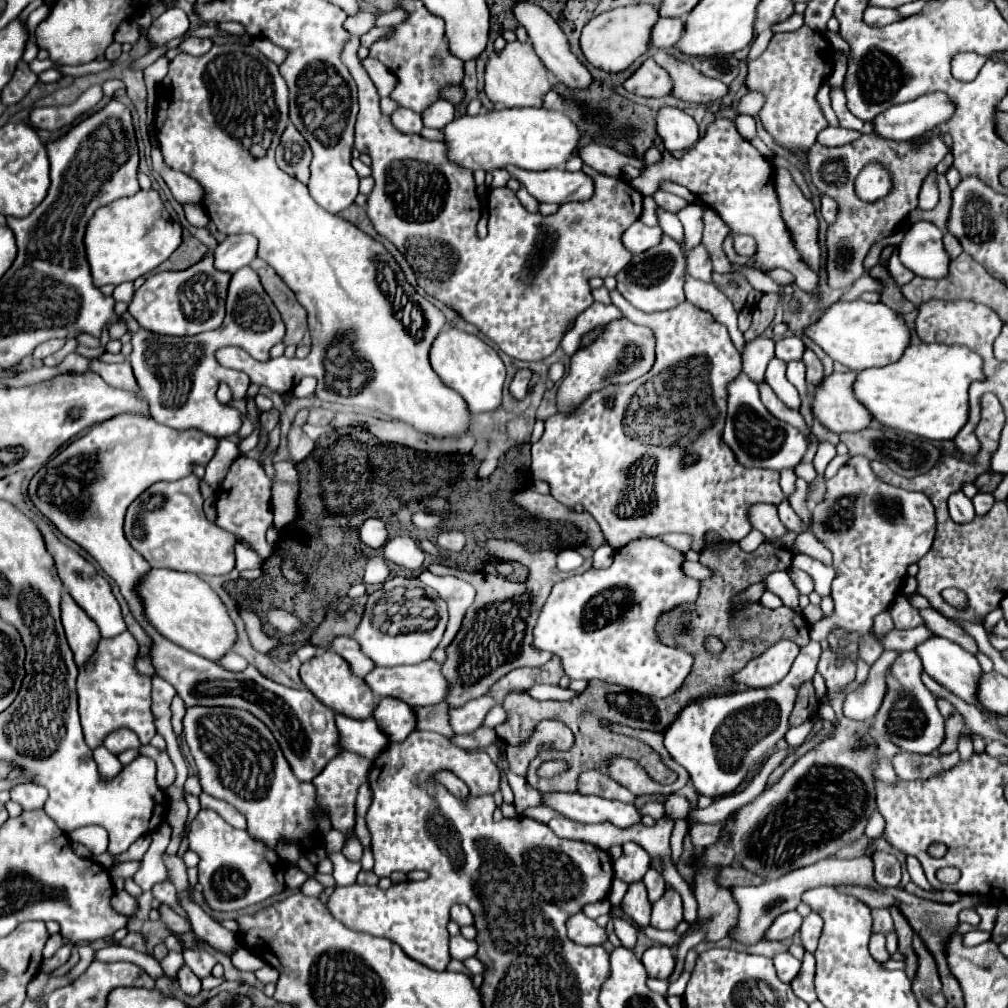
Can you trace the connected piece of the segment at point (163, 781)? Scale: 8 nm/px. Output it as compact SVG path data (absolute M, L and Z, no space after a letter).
M141 745L141 747L139 747L139 753L151 757L151 759L157 763L157 785L159 785L161 789L171 787L173 781L175 781L175 767L173 767L167 751L161 751L161 749L153 747L153 745L147 745L147 747Z

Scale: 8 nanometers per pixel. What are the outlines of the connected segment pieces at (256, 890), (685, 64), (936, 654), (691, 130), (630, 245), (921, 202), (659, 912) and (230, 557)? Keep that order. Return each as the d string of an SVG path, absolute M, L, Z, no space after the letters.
M201 809L197 813L191 823L189 847L201 857L199 883L203 885L203 895L213 911L241 911L285 889L285 861L257 839L249 837L247 831L225 823L215 811Z
M657 51L653 55L653 59L657 65L661 65L669 73L669 77L673 81L671 95L681 101L711 103L715 99L725 97L729 91L729 87L725 83L699 73L691 61L677 59L665 51Z
M931 637L931 641L925 641L921 643L917 649L915 649L923 661L923 669L939 683L943 685L945 689L949 689L953 695L961 697L965 703L971 703L975 705L977 709L981 709L985 715L989 717L997 717L997 713L985 709L979 701L977 701L977 685L979 685L979 677L981 677L981 665L977 661L975 655L971 655L969 651L961 649L957 643L951 643L949 639L941 639L941 637Z
M661 107L657 113L657 133L667 151L689 149L699 139L699 127L693 117L677 107Z
M635 221L623 233L621 241L631 253L641 253L641 251L657 245L661 241L661 233L663 233L661 227L647 227L647 225L643 225L643 221Z
M935 169L929 171L924 179L918 196L918 207L923 210L933 209L939 202L939 191L937 189L937 172Z
M667 889L659 901L653 903L651 927L657 929L675 929L683 921L683 903L681 895L675 889Z
M195 475L173 483L159 481L143 491L141 497L129 505L125 537L151 567L187 571L195 575L227 575L235 567L237 537L207 521L199 479Z

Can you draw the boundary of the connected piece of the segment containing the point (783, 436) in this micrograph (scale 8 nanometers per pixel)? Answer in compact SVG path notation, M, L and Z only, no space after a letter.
M741 373L741 377L737 377L733 385L729 385L729 413L727 413L723 439L725 443L731 445L733 453L737 453L737 461L741 461L741 465L765 467L773 471L781 471L787 467L793 469L803 459L809 447L805 433L801 433L793 425L783 421L783 429L781 429L781 421L775 419L765 409L765 405L759 399L757 385L745 373Z

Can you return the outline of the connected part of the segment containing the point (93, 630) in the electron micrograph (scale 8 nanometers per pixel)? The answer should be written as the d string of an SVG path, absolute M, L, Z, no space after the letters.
M63 591L61 599L61 621L67 631L67 641L75 653L77 665L83 665L93 655L93 649L97 649L101 635L97 625L93 625L93 619L89 619L89 615L73 601L67 591Z

